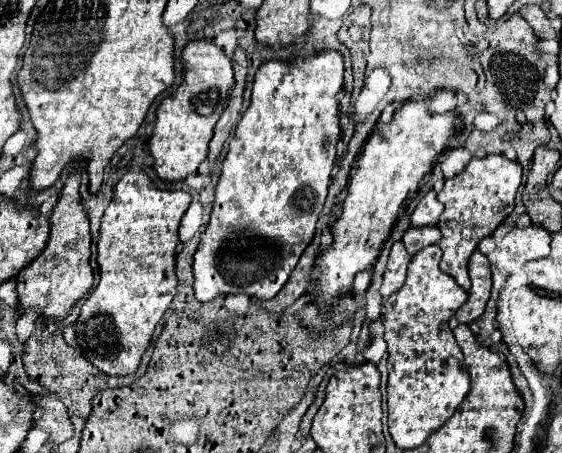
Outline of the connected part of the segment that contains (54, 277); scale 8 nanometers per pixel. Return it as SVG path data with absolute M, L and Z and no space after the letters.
M73 170L61 190L57 206L51 212L51 218L49 218L51 234L45 250L17 274L17 292L19 292L21 308L23 310L31 308L49 320L57 318L57 322L65 318L71 306L79 298L83 298L93 286L93 268L89 264L91 232L89 232L87 212L81 202L79 184L81 184L81 174Z

